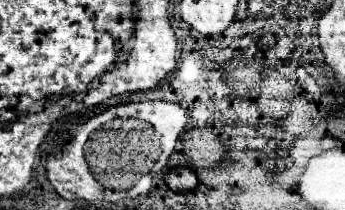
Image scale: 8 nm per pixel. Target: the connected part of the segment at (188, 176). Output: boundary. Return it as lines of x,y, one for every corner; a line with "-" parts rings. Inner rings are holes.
177,166
177,168
171,168
171,170
165,174
163,182
165,182
167,188
173,190
173,192
189,192
189,190
193,190
193,188
197,186
199,180
197,180
197,174
195,174
191,168
187,168
187,166

